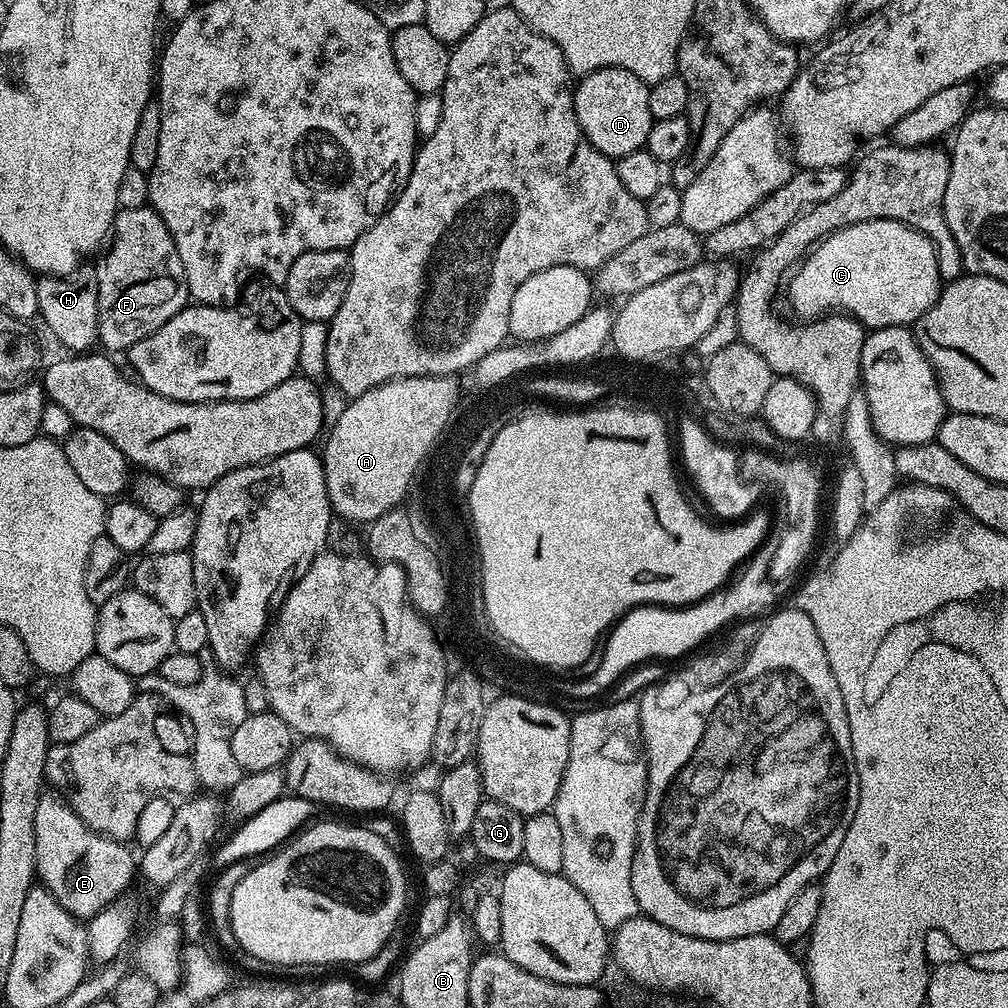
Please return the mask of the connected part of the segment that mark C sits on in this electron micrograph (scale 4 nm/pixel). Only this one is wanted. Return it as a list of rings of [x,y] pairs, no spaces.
[[[867,220],[831,232],[800,261],[786,282],[788,298],[798,315],[807,317],[821,310],[839,310],[843,315],[853,316],[868,330],[915,325],[916,321],[924,317],[926,310],[934,306],[940,297],[941,287],[936,248],[930,238],[897,220]]]

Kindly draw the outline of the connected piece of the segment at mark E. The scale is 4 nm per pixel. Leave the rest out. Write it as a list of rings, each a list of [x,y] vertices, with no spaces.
[[[41,795],[34,814],[36,875],[71,916],[87,922],[129,891],[132,879],[138,876],[138,860],[135,855],[132,857],[127,843],[95,832],[78,818],[63,796],[52,795]]]

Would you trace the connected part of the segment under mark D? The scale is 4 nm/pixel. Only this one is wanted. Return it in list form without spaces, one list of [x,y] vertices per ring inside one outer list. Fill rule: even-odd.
[[[599,68],[575,81],[572,101],[582,134],[598,151],[613,158],[641,151],[652,129],[649,85],[642,83],[630,70]]]

